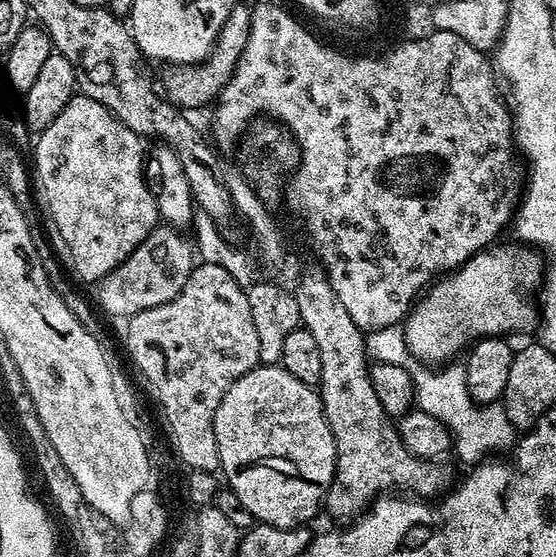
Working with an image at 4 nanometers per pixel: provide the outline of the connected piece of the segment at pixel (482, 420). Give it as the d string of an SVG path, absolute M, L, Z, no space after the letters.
M450 363L445 367L418 367L413 370L414 378L414 400L417 408L422 409L428 415L432 415L432 419L440 419L440 423L444 423L444 427L450 430L452 438L452 449L462 461L467 461L467 466L473 467L485 460L488 455L494 455L497 449L509 450L517 442L518 430L508 419L505 408L501 404L477 405L468 395L468 387L466 386L466 366L462 363Z

